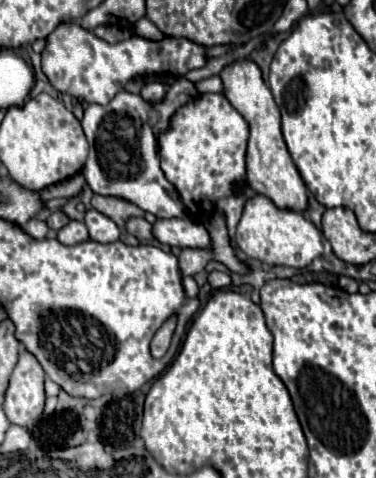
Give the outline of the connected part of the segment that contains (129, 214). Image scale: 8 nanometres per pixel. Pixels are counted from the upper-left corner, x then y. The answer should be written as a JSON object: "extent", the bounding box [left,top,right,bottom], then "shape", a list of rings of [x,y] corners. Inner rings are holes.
{"extent":[92,194,144,244],"shape":[[[98,194],[92,198],[92,206],[98,212],[102,212],[104,216],[108,216],[108,218],[112,218],[116,222],[116,226],[120,228],[120,240],[122,242],[126,242],[126,244],[138,244],[138,240],[126,232],[126,220],[130,220],[134,216],[142,218],[144,210],[140,210],[136,204],[130,204],[126,200],[112,198],[112,196],[98,196]]]}

